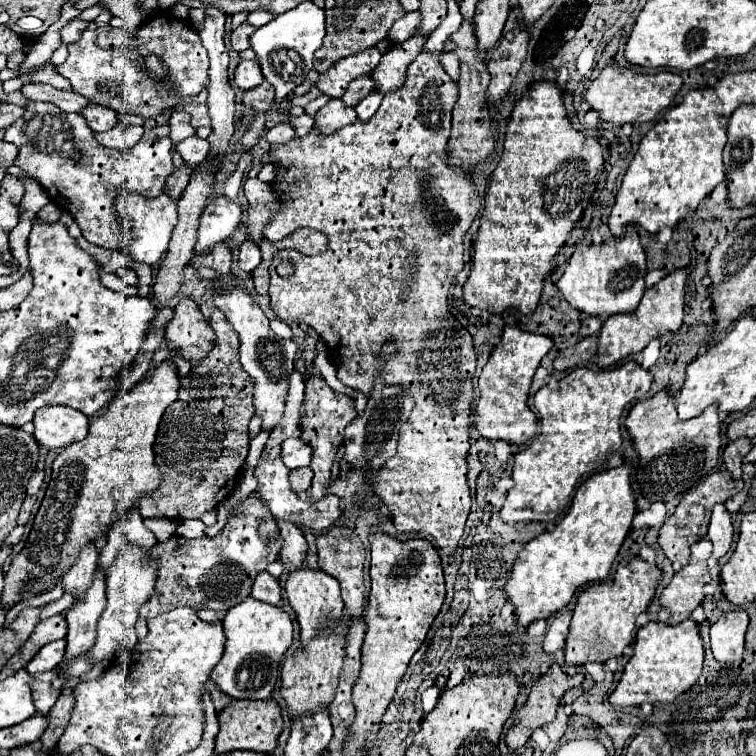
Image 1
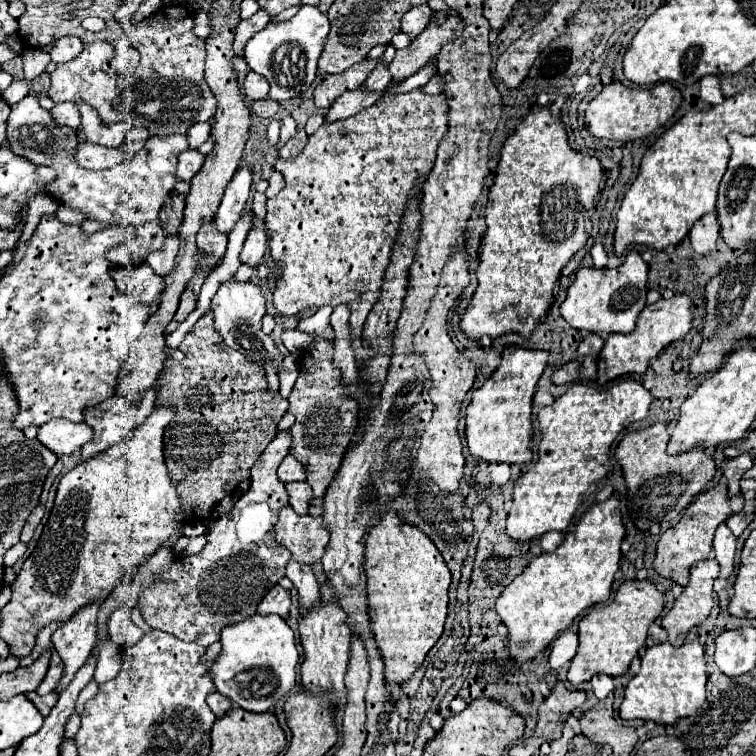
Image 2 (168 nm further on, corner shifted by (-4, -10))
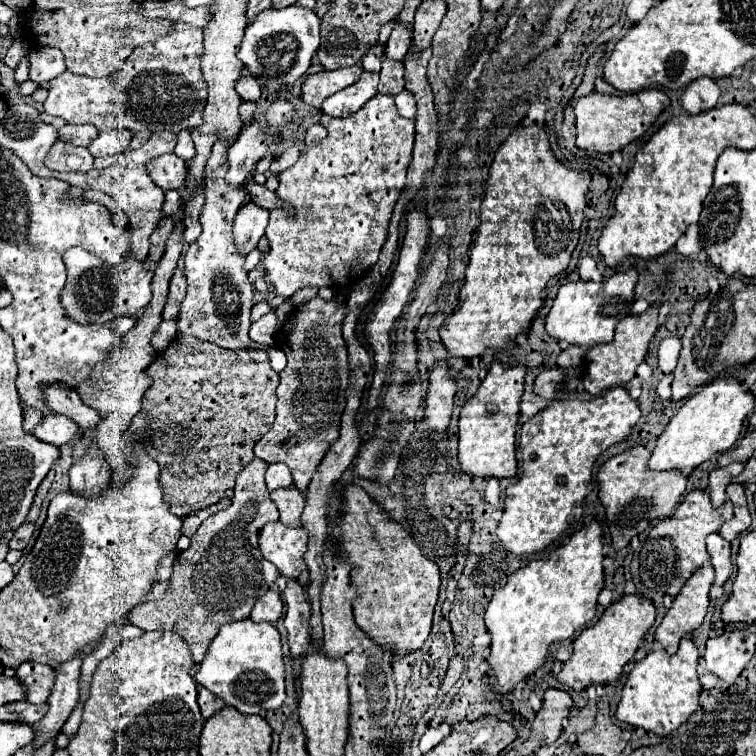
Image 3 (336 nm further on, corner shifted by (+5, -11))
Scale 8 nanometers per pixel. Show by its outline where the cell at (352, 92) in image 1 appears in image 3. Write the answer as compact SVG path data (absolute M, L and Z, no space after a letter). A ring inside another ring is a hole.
M375 44L375 46L371 46L371 50L363 56L363 68L367 70L367 72L379 72L381 70L381 58L383 58L383 44Z

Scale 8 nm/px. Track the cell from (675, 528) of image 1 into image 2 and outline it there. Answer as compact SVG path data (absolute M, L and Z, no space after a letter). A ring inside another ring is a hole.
M720 481L718 485L714 485L712 489L708 489L706 493L702 493L682 515L682 519L670 527L658 541L656 545L656 561L654 561L654 569L676 581L678 585L686 585L690 579L690 567L700 561L700 559L708 559L710 551L712 551L712 539L714 539L714 531L716 527L726 521L732 513L738 513L744 505L744 497L736 495L736 497L728 497L728 487L724 481Z

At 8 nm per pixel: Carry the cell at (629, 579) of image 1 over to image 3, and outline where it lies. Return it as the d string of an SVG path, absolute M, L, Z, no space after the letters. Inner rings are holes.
M637 594L623 596L619 602L611 604L603 612L603 616L599 618L599 622L595 622L595 626L583 628L581 634L573 640L573 654L563 664L563 670L557 676L559 682L577 692L585 690L591 684L615 682L621 676L623 666L633 658L635 650L643 642L643 636L653 626L653 622L655 622L655 606L649 600Z

